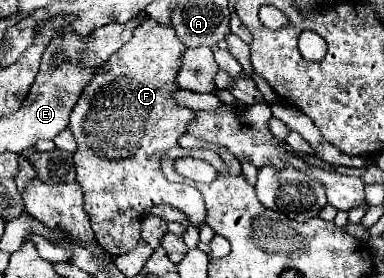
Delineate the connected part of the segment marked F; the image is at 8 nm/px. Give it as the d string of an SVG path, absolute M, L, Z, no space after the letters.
M144 19L134 29L134 37L106 61L96 77L84 87L78 103L70 113L68 129L74 133L78 149L74 153L76 181L84 191L84 209L90 215L90 225L94 229L98 245L112 257L120 257L136 247L140 241L140 223L144 213L154 205L174 205L200 227L206 217L204 197L190 183L170 183L160 167L164 151L178 145L178 139L186 133L188 123L194 119L194 111L180 107L174 99L176 75L182 67L182 55L186 47L180 43L172 25L160 25L154 19Z

